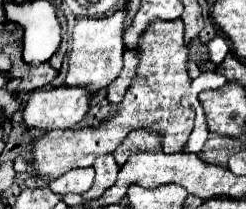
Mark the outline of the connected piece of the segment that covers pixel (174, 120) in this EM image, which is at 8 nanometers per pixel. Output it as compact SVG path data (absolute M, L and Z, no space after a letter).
M180 19L174 21L154 21L140 37L140 65L136 69L136 79L128 87L126 97L122 99L118 113L98 127L68 129L68 131L48 131L32 141L32 167L36 177L50 181L68 173L74 167L94 165L94 157L104 153L114 153L114 149L126 139L126 135L136 127L146 127L150 131L162 133L164 153L178 153L184 149L192 127L194 127L194 109L182 109L182 97L190 89L190 75L186 69L188 63L188 45L184 43L184 25Z

